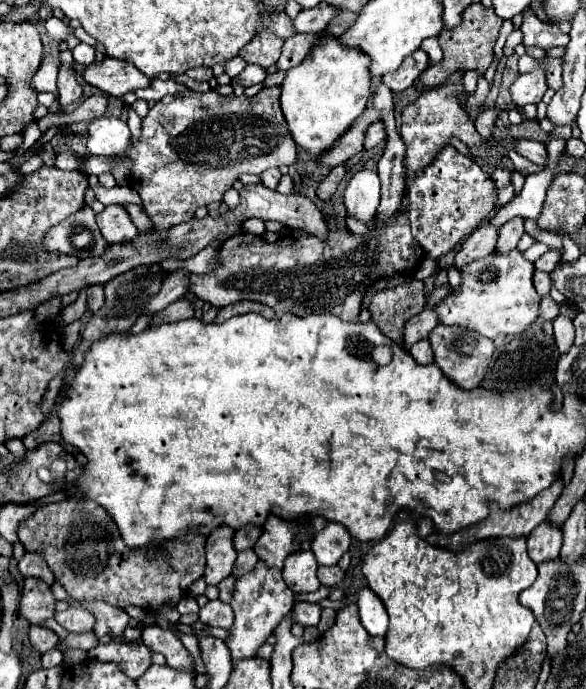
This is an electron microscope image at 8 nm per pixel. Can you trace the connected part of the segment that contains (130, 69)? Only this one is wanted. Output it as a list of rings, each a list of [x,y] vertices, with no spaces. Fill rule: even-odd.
[[[105,57],[101,63],[91,63],[85,69],[85,81],[113,97],[123,97],[129,91],[151,85],[151,79],[135,69],[133,63],[111,57]]]

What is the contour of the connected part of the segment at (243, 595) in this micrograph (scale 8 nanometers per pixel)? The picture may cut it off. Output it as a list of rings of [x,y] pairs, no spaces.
[[[259,561],[253,571],[237,579],[235,595],[231,601],[235,621],[233,627],[229,629],[229,637],[225,639],[225,645],[231,651],[231,663],[257,657],[257,649],[267,641],[267,637],[273,635],[273,631],[277,629],[281,619],[291,611],[293,605],[295,605],[293,591],[283,583],[281,569],[267,567],[263,561]]]

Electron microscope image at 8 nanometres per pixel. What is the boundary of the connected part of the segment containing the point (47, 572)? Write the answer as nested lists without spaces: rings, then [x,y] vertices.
[[[25,553],[25,557],[19,561],[19,571],[25,577],[35,577],[35,579],[45,581],[47,585],[53,585],[55,583],[51,569],[47,567],[45,559],[39,553]]]

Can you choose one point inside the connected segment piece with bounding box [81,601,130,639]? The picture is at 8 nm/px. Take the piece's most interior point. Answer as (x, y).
(111, 621)

